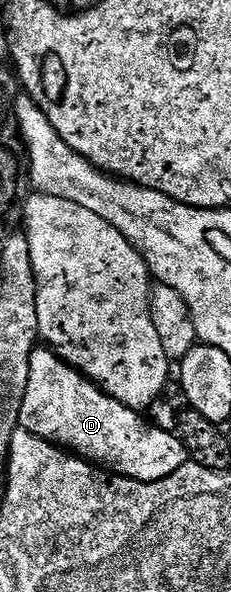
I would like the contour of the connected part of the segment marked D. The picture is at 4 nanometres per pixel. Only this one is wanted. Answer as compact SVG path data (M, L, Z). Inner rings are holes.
M38 347L35 348L33 353L31 353L30 370L28 371L28 387L24 391L24 399L22 400L20 411L18 412L18 425L21 426L21 428L26 429L32 435L36 435L40 439L49 441L50 444L59 446L75 455L77 455L79 451L86 451L86 457L87 455L94 455L94 460L96 460L97 457L100 457L100 459L106 459L106 462L102 464L101 468L119 477L131 477L133 481L159 481L168 475L172 475L181 467L181 465L187 464L188 458L186 455L186 449L173 432L165 433L164 430L157 429L154 425L149 425L149 423L142 417L145 416L143 416L139 410L130 409L124 403L117 401L115 397L110 397L107 393L103 393L95 382L83 377L77 369L71 369L61 357L52 352L49 348Z

